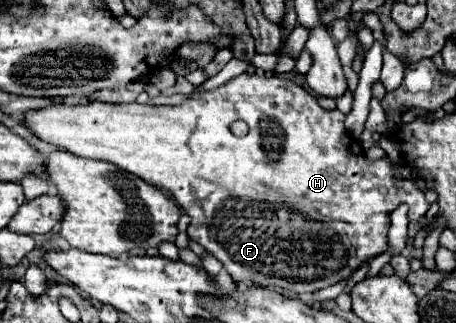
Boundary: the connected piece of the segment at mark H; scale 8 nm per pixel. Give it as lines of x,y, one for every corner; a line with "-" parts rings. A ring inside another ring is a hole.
242,73
242,75
238,75
238,77
234,77
234,79
230,79
226,85
222,85
222,87
218,87
218,89
214,89
214,91
206,91
206,93
200,93
200,95
194,95
194,97
190,97
188,101
184,101
184,103
180,103
180,105
140,105
140,103
102,103
102,101
94,101
94,103
88,103
87,105
80,105
71,103
68,104
64,98
52,98
52,99
61,99
64,101
64,104
60,103
60,105
48,105
48,107
42,107
42,109
36,109
36,111
26,111
24,113
24,125
30,129
30,133
34,135
34,137
38,137
40,141
44,141
44,143
50,143
50,145
54,145
56,149
60,149
60,151
68,151
68,153
72,153
72,155
78,155
78,157
86,157
86,159
96,159
96,161
108,161
108,163
112,163
112,165
116,165
116,167
120,167
122,171
128,171
128,173
132,173
132,175
136,175
136,177
140,177
140,179
144,179
146,183
150,183
150,185
154,185
154,187
160,187
160,189
166,189
166,191
170,191
170,193
176,193
176,189
180,187
180,183
186,183
188,185
188,189
190,189
190,193
194,195
194,199
198,199
198,201
202,201
202,211
206,213
206,221
218,221
218,217
222,217
222,213
224,213
224,205
226,205
226,201
230,201
230,197
246,197
246,199
254,199
254,201
270,201
270,203
274,203
274,205
290,205
292,209
298,209
298,213
306,213
306,217
314,217
314,221
338,221
338,223
342,223
342,225
346,225
346,233
350,233
350,241
354,241
354,245
358,245
358,257
366,257
366,261
370,261
370,259
374,259
374,257
378,257
378,255
382,255
382,253
386,253
388,251
388,227
390,227
390,213
400,205
400,203
406,203
408,205
408,219
410,221
414,221
414,223
418,223
424,215
426,215
426,211
430,209
430,203
424,199
424,193
420,191
420,187
414,183
414,181
408,181
408,179
400,179
400,175
396,175
396,171
392,169
392,163
384,157
384,159
378,159
378,161
370,161
366,155
364,155
364,149
360,147
360,143
344,129
344,113
340,113
338,109
334,109
334,111
324,111
320,105
318,105
318,101
316,101
316,97
314,95
310,95
308,91
304,91
300,85
296,85
294,81
288,81
288,79
282,79
282,77
258,77
258,75
248,75
248,73
-
234,121
244,121
246,125
248,125
248,135
246,137
236,137
236,135
232,135
230,133
230,123
234,123

